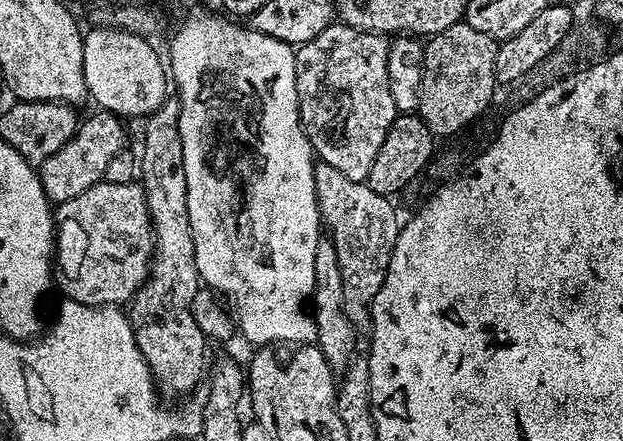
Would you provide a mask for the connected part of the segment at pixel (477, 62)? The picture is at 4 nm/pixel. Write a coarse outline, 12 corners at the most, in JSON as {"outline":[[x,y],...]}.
{"outline":[[464,22],[425,41],[417,115],[462,132],[496,89],[499,41]]}

